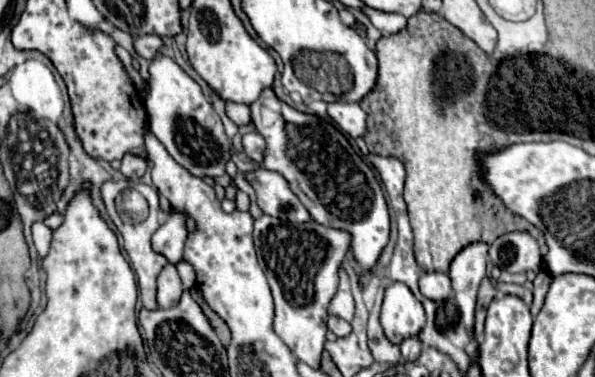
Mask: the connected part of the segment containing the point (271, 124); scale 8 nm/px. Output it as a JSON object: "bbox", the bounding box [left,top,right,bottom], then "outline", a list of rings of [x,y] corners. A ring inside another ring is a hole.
{"bbox":[250,89,390,287],"outline":[[[266,89],[250,109],[256,131],[266,139],[262,167],[284,175],[290,189],[298,195],[316,223],[342,229],[352,235],[350,251],[354,261],[360,265],[358,281],[360,287],[366,287],[390,235],[388,207],[372,169],[360,159],[350,141],[334,127],[332,121],[296,111],[280,101],[272,89]],[[298,171],[304,173],[310,185],[300,185]]]}

